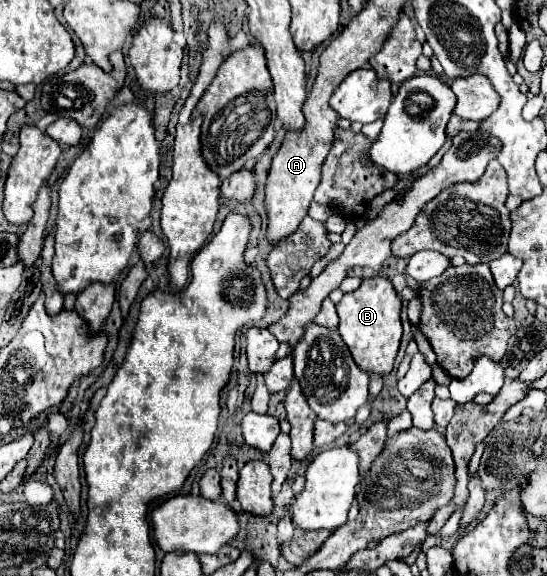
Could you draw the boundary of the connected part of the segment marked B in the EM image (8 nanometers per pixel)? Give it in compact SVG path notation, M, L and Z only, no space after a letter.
M381 275L363 279L357 291L343 295L337 303L337 313L339 333L345 339L355 363L369 373L391 373L401 343L401 297L393 289L391 281Z

